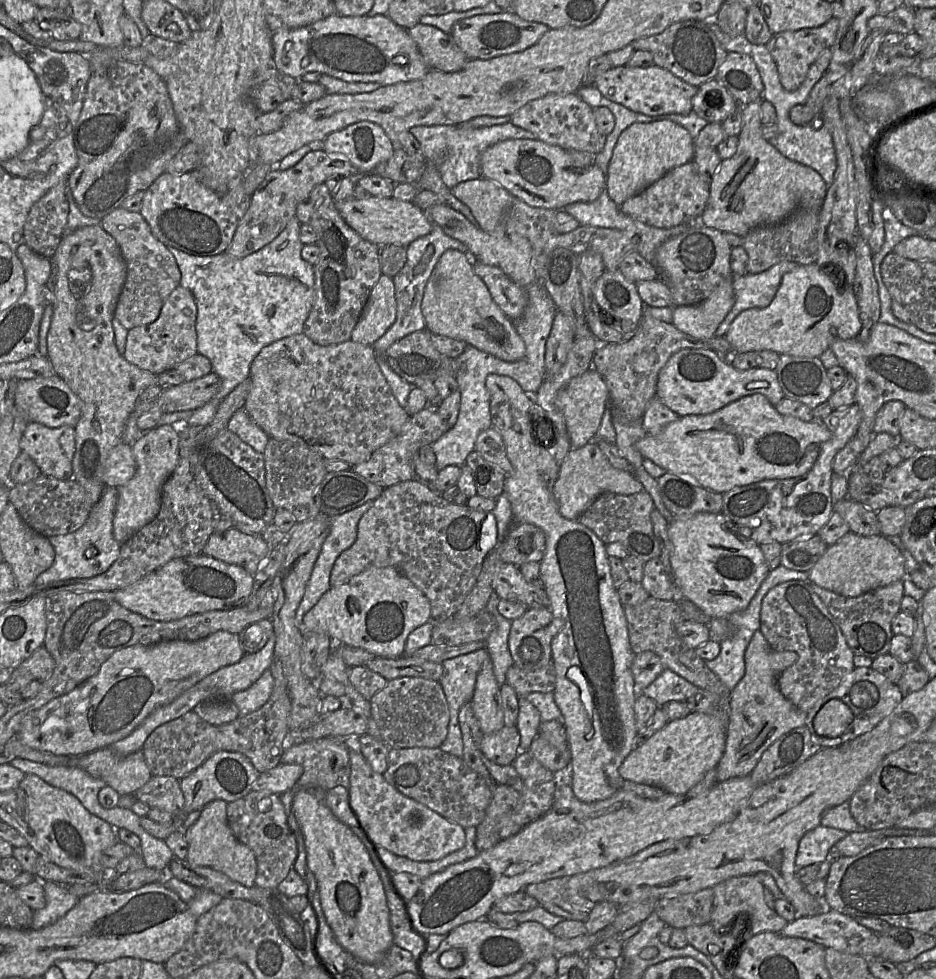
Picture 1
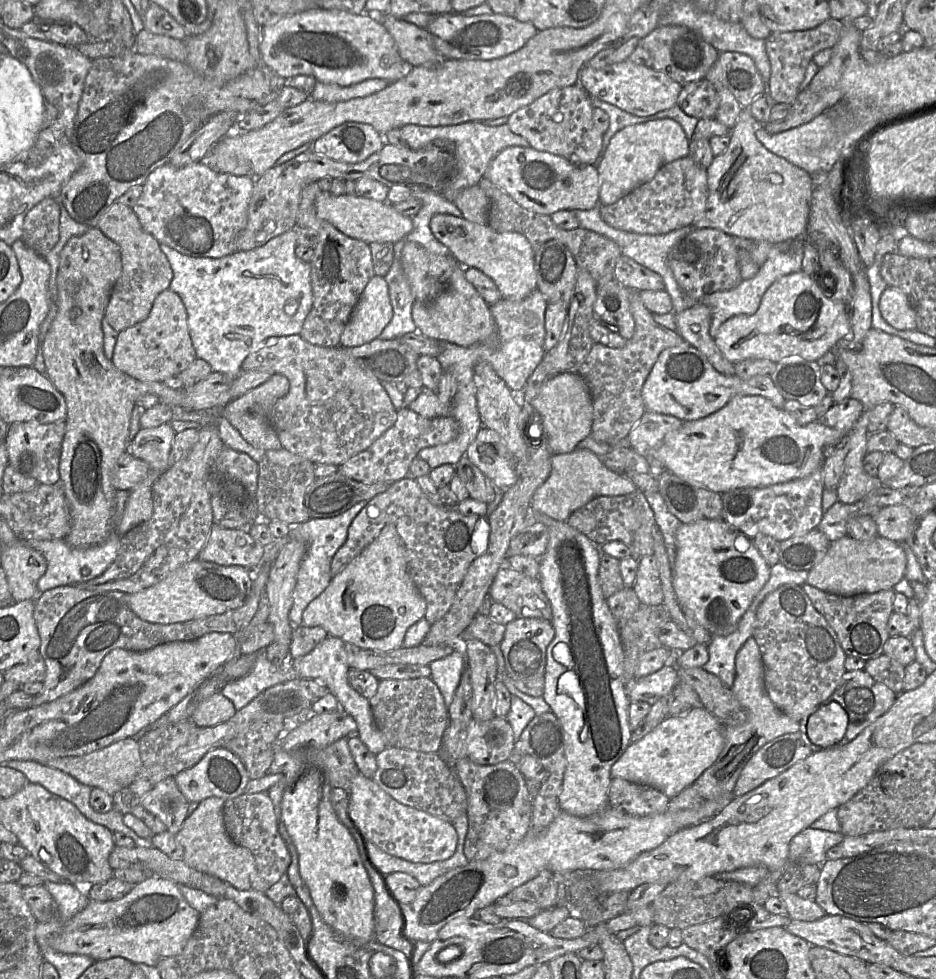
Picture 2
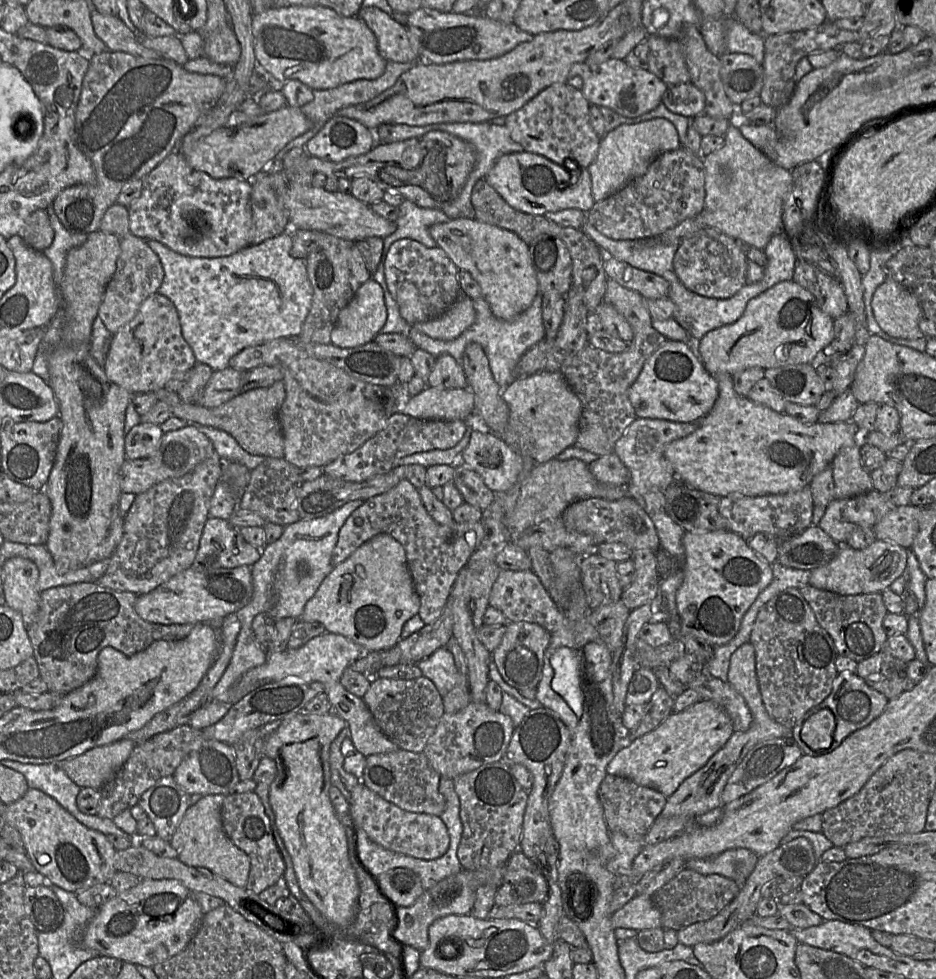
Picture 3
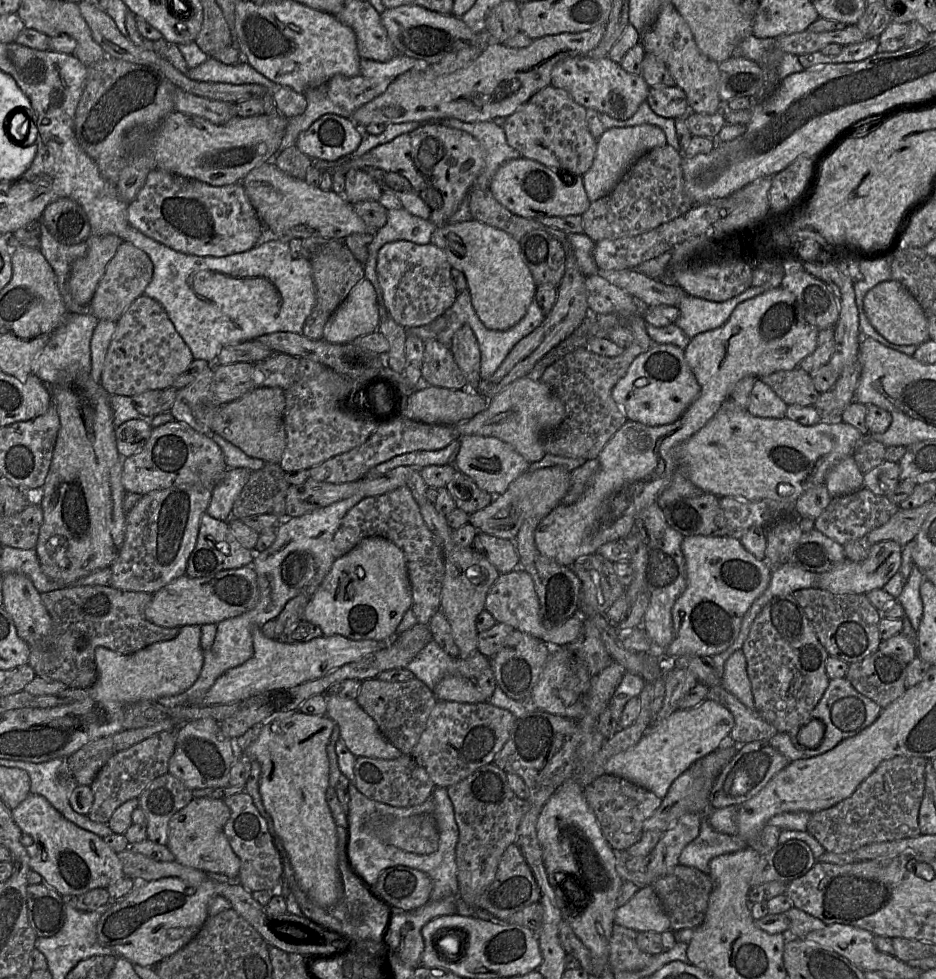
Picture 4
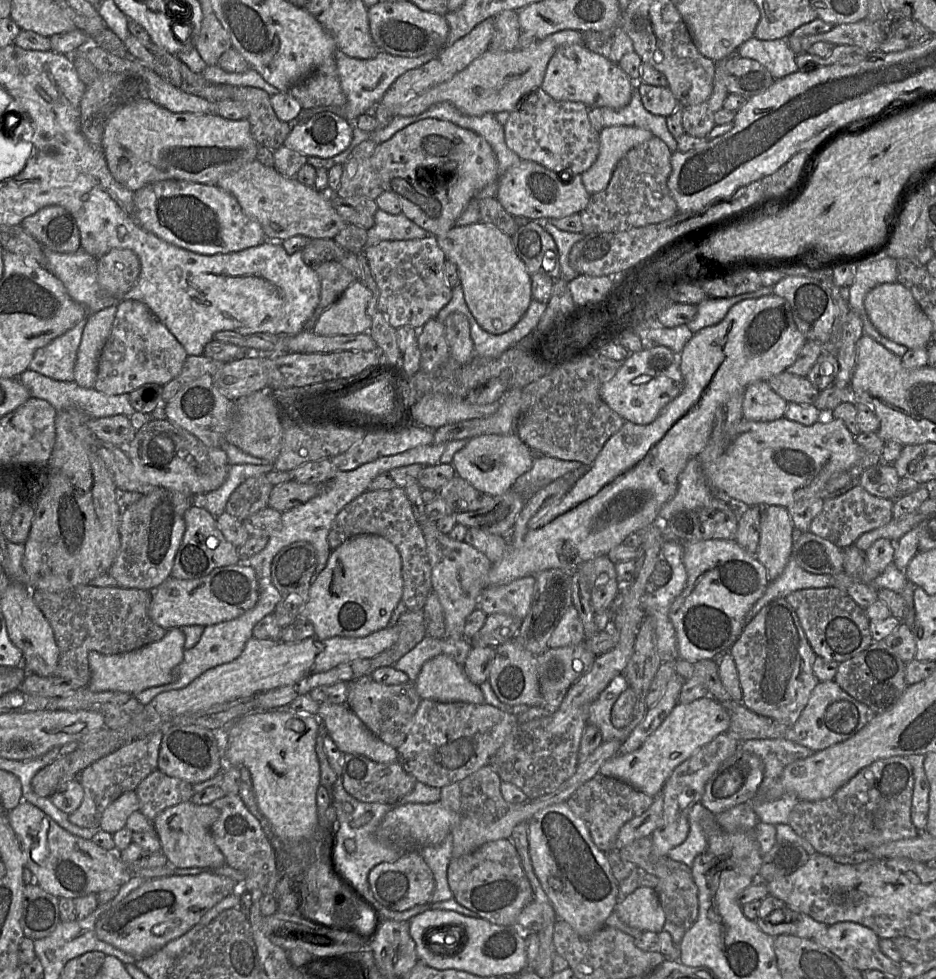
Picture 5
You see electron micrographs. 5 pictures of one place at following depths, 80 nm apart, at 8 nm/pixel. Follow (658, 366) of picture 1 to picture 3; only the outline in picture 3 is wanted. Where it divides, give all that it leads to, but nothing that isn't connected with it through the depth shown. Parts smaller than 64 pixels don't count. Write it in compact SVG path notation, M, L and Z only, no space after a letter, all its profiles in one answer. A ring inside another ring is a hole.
M607 279L603 301L611 304L630 324L632 341L620 353L587 345L567 359L559 370L582 404L579 434L573 446L599 456L613 452L616 442L636 420L635 410L628 397L629 388L639 376L645 361L668 340L653 328L645 299L637 292Z

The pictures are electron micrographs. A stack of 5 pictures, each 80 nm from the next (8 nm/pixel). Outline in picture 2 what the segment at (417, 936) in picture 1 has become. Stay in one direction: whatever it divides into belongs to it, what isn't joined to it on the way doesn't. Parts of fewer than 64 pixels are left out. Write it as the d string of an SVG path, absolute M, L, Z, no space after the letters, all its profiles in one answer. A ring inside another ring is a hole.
M354 826L349 827L348 830L357 843L361 859L374 889L374 940L401 951L406 956L413 957L414 942L404 934L405 926L400 909L393 900L379 869L370 862L365 840Z

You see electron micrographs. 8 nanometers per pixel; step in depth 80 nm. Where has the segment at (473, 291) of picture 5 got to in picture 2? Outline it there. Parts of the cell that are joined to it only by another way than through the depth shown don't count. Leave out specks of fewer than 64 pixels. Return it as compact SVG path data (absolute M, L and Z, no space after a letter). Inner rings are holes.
M435 214L431 218L430 229L435 238L449 249L458 264L477 268L490 277L502 299L522 300L537 288L534 250L524 235L497 231L488 224L477 224L450 214Z

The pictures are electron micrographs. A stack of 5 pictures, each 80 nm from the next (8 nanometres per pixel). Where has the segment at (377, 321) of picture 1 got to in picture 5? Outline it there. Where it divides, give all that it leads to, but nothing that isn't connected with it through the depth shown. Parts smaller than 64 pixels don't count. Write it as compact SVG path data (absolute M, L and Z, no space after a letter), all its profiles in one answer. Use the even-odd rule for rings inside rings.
M360 281L352 283L318 318L312 332L320 336L352 335L369 332L372 320L367 314L367 305L371 298L371 291Z

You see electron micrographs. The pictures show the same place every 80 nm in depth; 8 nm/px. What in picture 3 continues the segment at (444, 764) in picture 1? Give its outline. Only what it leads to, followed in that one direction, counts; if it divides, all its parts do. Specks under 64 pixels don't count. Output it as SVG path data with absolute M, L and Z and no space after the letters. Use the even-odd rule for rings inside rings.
M398 749L394 752L367 756L359 781L403 810L440 817L445 809L445 799L439 792L440 779L441 776L432 768L422 752L415 753Z

